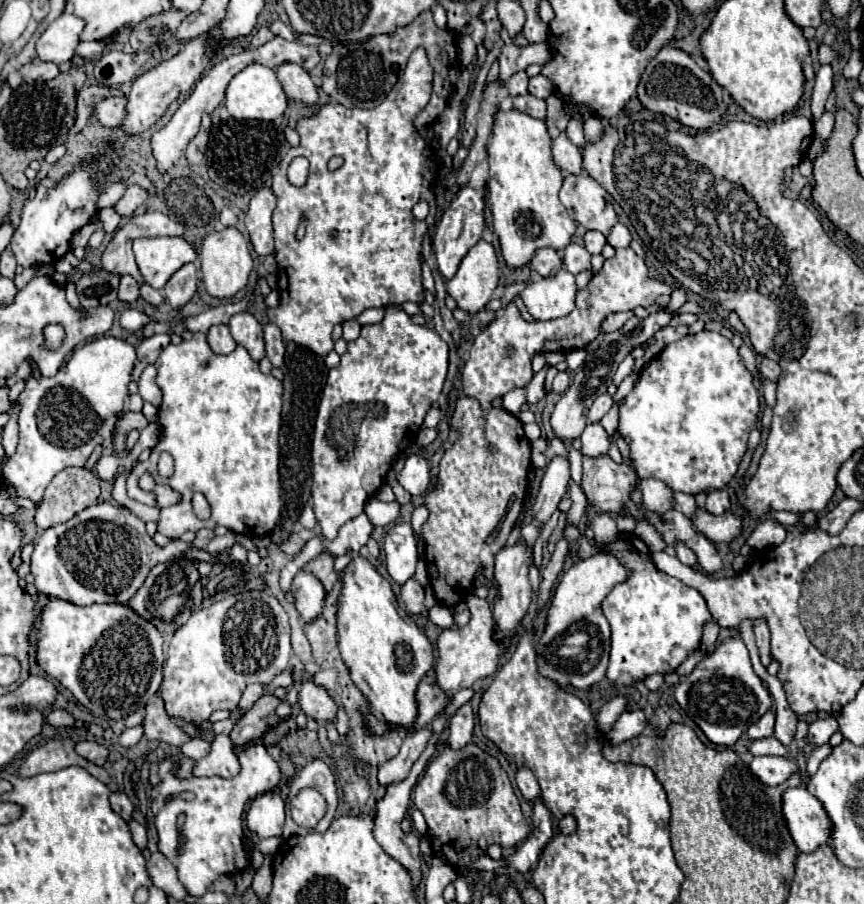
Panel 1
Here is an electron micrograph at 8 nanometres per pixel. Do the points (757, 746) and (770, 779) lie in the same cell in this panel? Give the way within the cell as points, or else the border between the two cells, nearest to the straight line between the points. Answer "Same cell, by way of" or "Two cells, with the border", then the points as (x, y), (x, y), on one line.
Two cells, with the border (754, 756), (790, 756)

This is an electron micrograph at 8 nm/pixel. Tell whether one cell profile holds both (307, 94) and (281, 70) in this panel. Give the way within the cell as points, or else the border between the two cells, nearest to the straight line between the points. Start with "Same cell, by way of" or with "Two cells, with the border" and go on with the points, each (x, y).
Same cell, by way of (292, 86)

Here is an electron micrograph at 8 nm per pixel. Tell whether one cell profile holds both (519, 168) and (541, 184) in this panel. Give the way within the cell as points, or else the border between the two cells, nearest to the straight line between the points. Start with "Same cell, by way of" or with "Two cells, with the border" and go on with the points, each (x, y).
Same cell, by way of (535, 188)

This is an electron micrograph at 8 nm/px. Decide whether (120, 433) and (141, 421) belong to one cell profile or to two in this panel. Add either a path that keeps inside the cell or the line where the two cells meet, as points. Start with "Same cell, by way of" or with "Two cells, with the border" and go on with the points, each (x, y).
Same cell, by way of (120, 432)

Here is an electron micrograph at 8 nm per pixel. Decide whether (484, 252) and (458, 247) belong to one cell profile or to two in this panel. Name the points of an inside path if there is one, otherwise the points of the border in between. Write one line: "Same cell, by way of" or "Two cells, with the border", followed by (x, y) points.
Two cells, with the border (446, 283), (456, 275), (466, 253), (480, 239), (483, 239)

